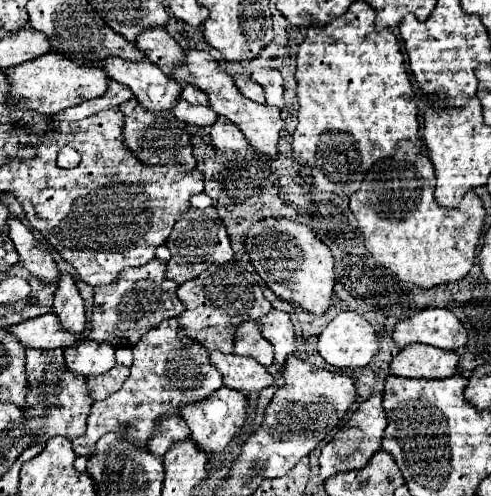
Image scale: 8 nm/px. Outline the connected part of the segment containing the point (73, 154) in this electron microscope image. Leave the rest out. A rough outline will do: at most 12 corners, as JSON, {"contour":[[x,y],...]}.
{"contour":[[71,147],[60,150],[57,165],[76,167],[79,153]]}

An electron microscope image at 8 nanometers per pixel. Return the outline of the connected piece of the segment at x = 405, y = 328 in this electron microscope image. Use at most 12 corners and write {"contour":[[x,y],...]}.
{"contour":[[422,309],[398,321],[402,349],[426,343],[458,351],[468,331],[450,309]]}

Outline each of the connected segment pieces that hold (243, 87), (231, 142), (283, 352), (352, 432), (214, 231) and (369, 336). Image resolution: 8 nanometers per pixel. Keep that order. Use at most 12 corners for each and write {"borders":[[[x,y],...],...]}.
{"borders":[[[238,77],[236,85],[244,97],[264,103],[264,91],[256,81]],[[218,117],[210,135],[216,149],[240,151],[244,133],[226,117]],[[278,309],[260,317],[262,335],[282,367],[296,349],[290,315]],[[382,393],[320,453],[320,479],[362,469],[386,431]],[[192,207],[166,247],[166,277],[178,285],[232,259],[214,207]],[[346,311],[320,333],[318,353],[334,367],[366,367],[378,335]]]}

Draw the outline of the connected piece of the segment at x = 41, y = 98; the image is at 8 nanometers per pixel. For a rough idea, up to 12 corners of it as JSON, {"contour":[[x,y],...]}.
{"contour":[[46,53],[6,69],[10,97],[54,115],[108,91],[100,67]]}

